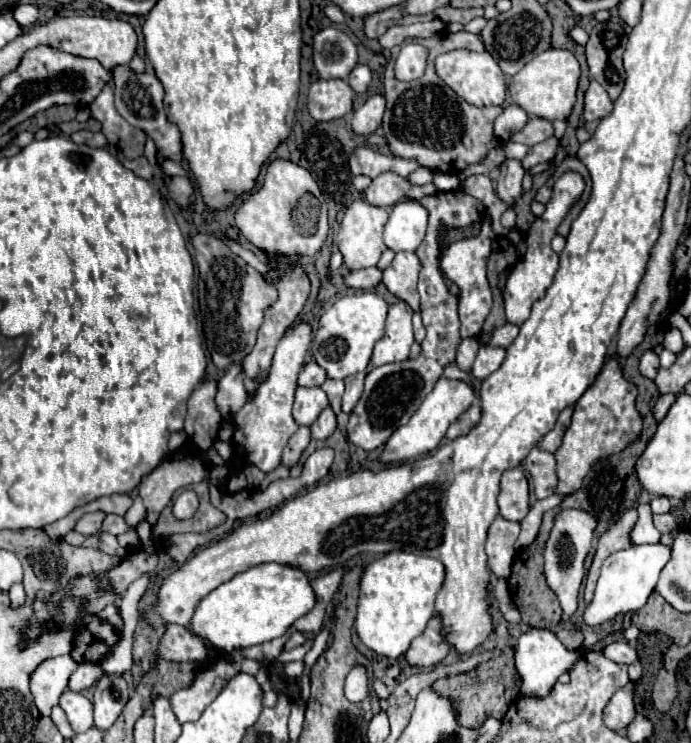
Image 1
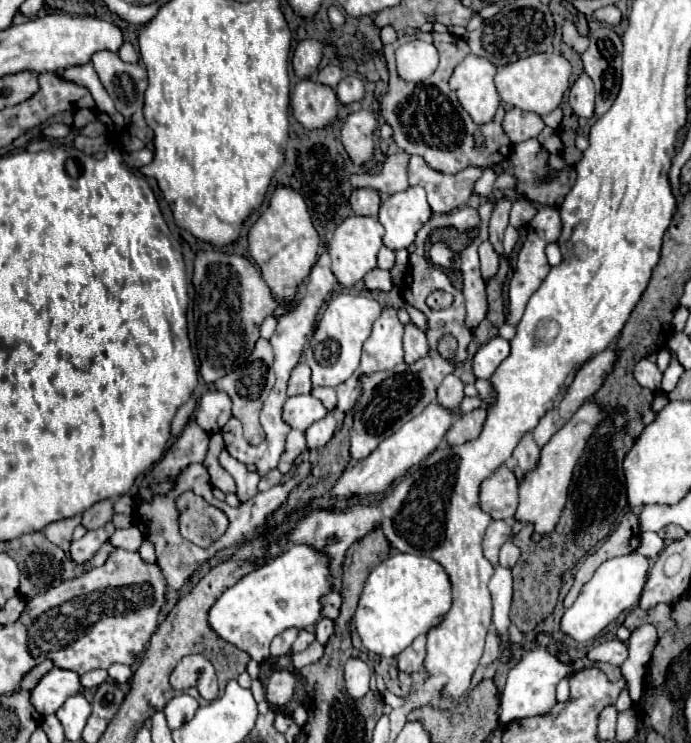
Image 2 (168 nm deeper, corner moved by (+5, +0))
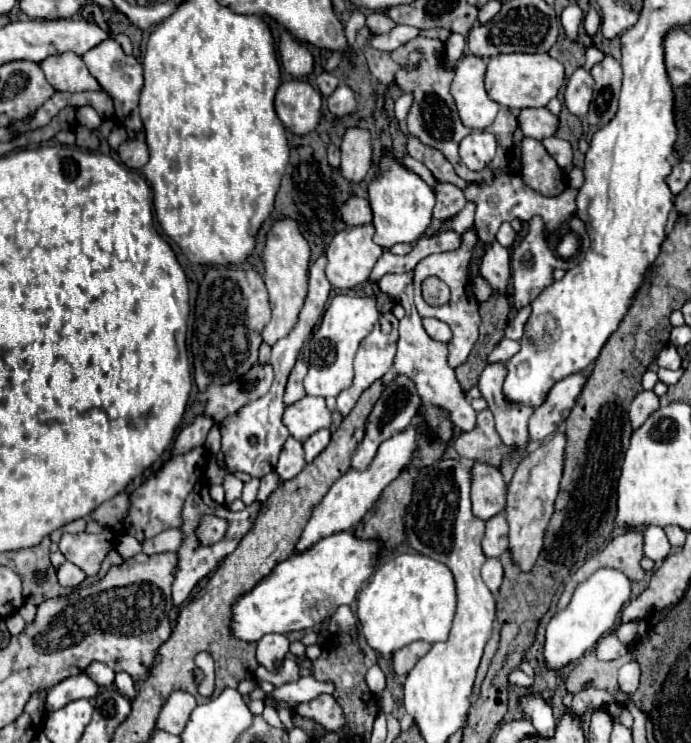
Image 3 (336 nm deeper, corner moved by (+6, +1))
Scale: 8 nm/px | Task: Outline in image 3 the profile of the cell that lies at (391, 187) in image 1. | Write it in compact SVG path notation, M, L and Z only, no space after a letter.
M350 196L342 208L342 218L346 222L346 226L360 226L360 224L368 224L372 222L372 208L368 198L360 198L360 196Z

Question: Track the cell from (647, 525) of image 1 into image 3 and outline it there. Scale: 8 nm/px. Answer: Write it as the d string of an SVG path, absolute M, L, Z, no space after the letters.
M658 526L644 528L644 556L646 558L650 558L654 562L662 562L670 554L670 550L672 550L672 546L662 528L658 528Z

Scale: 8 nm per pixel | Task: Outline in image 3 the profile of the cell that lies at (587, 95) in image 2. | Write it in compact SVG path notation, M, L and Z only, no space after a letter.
M578 68L568 78L568 84L566 84L566 92L564 92L566 108L576 116L584 116L592 100L592 90L594 90L594 78L590 76L588 70Z

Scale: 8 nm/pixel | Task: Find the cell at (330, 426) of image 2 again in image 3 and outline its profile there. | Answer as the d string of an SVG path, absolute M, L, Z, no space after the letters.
M318 430L314 432L306 442L304 442L304 450L306 450L306 462L312 462L330 442L330 430Z

